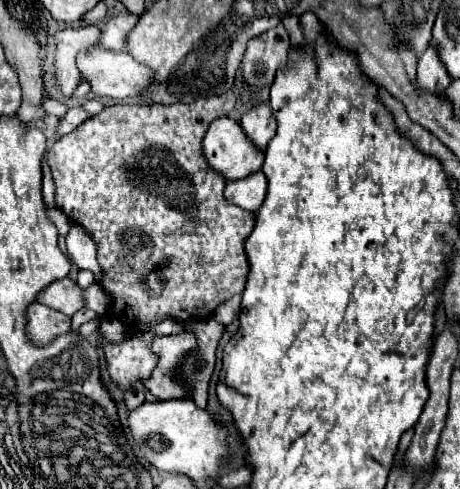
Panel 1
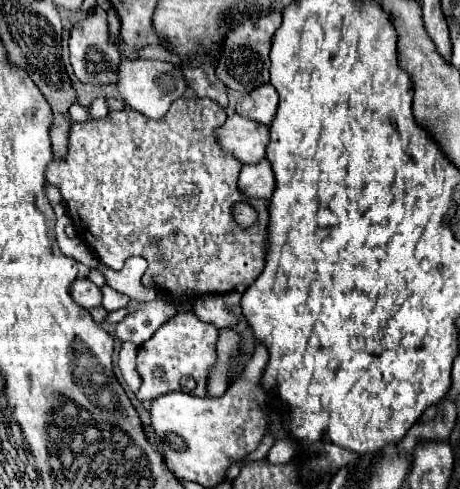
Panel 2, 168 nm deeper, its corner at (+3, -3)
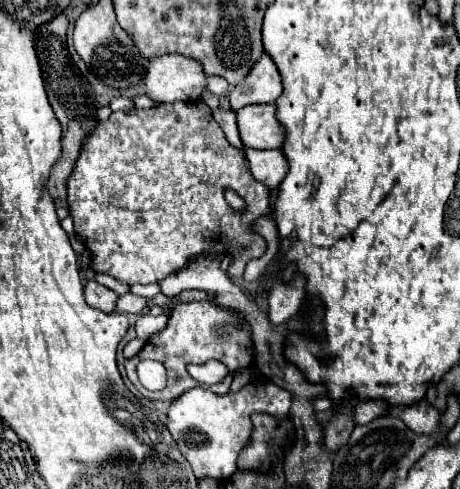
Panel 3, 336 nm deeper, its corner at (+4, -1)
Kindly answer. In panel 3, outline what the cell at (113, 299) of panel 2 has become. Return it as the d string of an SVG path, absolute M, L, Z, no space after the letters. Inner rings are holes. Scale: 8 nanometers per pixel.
M154 282L153 284L147 284L147 286L131 286L131 290L129 290L131 294L137 294L137 296L147 296L147 298L153 298L158 293L161 292L160 286L158 282Z

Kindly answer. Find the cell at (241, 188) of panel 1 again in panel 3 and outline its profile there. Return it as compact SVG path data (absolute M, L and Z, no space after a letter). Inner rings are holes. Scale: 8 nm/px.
M245 150L249 172L257 182L263 182L269 186L269 190L275 190L281 182L281 178L287 174L287 160L283 158L281 150Z

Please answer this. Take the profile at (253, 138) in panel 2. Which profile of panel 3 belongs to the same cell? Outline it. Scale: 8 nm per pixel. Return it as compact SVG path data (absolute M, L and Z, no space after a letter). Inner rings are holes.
M245 106L237 110L239 136L245 148L271 150L283 142L283 130L275 122L275 106Z

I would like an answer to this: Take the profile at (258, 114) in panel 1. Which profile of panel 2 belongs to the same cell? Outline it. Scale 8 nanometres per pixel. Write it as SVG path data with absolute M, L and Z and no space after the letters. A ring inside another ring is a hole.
M264 84L260 88L256 88L256 92L244 94L238 102L236 102L236 112L240 116L252 118L256 122L262 124L270 124L274 114L278 108L278 92L276 88L272 88L272 84Z

